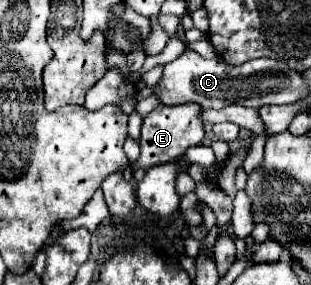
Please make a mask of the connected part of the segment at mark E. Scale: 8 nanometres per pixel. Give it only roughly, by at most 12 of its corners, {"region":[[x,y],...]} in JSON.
{"region":[[198,105],[144,117],[138,169],[164,165],[204,137]]}

